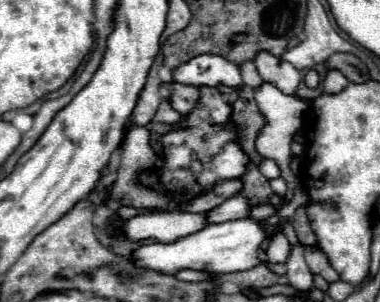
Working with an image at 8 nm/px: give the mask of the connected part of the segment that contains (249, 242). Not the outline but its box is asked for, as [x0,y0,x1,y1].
[134,219,282,275]

